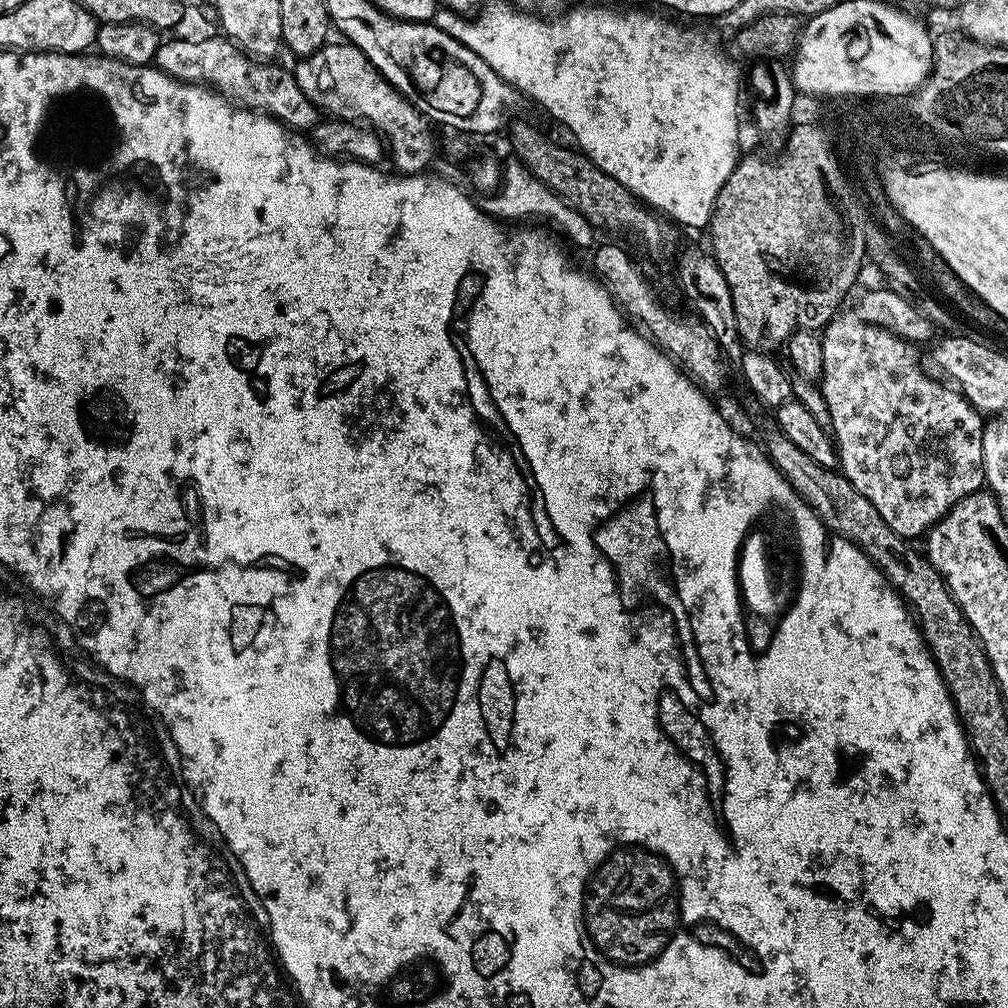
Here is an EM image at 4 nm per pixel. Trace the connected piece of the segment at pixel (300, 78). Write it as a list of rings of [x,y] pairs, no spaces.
[[[329,42],[314,54],[296,60],[295,87],[300,88],[302,94],[306,96],[315,108],[319,108],[321,113],[337,120],[363,122],[381,133],[387,151],[390,153],[390,160],[392,156],[393,166],[391,165],[391,167],[397,173],[406,176],[415,176],[423,173],[434,157],[431,132],[433,129],[430,127],[429,121],[397,88],[390,86],[390,82],[386,82],[386,78],[382,78],[382,74],[368,61],[366,54],[362,54],[362,50],[352,47],[347,42],[339,43]]]

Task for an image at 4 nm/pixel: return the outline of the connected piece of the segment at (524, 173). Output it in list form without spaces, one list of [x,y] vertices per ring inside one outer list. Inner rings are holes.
[[[514,156],[505,159],[502,171],[500,187],[491,194],[481,195],[478,203],[483,212],[491,215],[496,220],[512,220],[506,222],[518,222],[520,218],[544,218],[564,232],[580,248],[595,249],[599,245],[597,229],[576,209],[570,208],[560,196],[554,194],[540,180],[535,180],[520,160]],[[598,237],[598,239],[596,238]]]

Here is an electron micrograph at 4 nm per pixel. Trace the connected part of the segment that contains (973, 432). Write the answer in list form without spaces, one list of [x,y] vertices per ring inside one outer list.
[[[856,314],[840,316],[837,320],[827,321],[828,329],[822,332],[822,370],[818,385],[830,408],[831,421],[833,423],[832,436],[838,453],[839,471],[858,490],[858,494],[870,500],[871,505],[882,514],[891,530],[905,538],[912,536],[923,537],[928,529],[933,528],[945,514],[951,510],[962,498],[966,498],[972,492],[981,491],[985,487],[985,478],[982,458],[982,438],[985,425],[985,417],[976,411],[976,407],[964,397],[964,393],[955,387],[949,386],[943,379],[931,380],[920,369],[916,361],[917,350],[909,341],[896,336],[892,331],[880,328],[878,325],[868,324]]]

